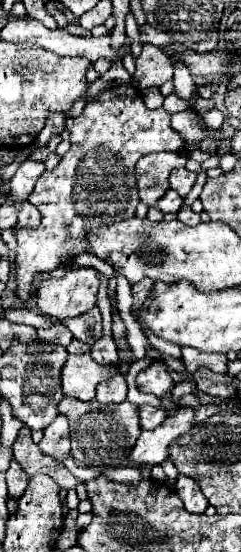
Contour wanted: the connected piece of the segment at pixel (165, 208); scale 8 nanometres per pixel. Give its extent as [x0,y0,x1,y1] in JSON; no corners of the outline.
[156,190,182,214]

